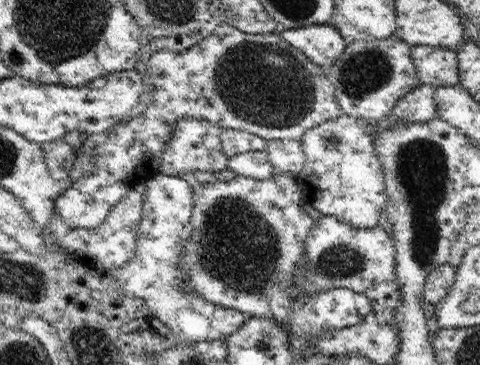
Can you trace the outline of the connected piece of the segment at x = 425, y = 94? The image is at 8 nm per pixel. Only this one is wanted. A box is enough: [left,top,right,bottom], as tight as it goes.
[392,83,438,123]

